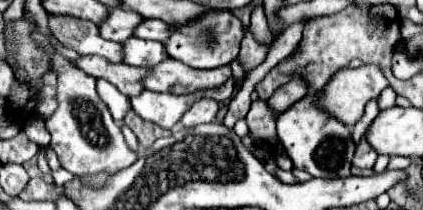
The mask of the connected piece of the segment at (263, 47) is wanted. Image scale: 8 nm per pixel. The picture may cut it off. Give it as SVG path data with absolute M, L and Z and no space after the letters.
M246 28L246 36L242 40L242 50L240 50L238 60L244 64L246 70L252 70L252 68L256 68L258 64L264 62L268 50L270 50L270 44L260 44L254 38L254 34L250 32L250 28Z

